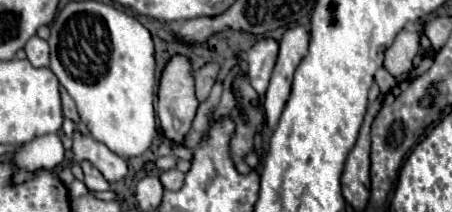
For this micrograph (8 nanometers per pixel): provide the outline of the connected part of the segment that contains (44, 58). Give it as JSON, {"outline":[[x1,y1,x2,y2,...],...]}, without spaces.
{"outline":[[34,35,28,45,26,45,26,55,28,55,28,61,34,65,34,67,48,67,50,63,50,51,48,51,48,43,44,39,40,39,38,35]]}

